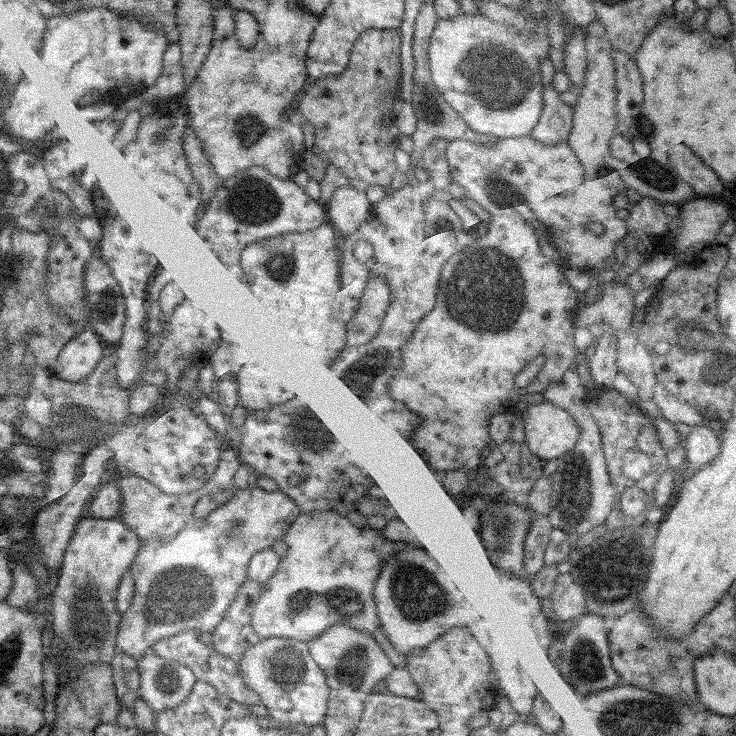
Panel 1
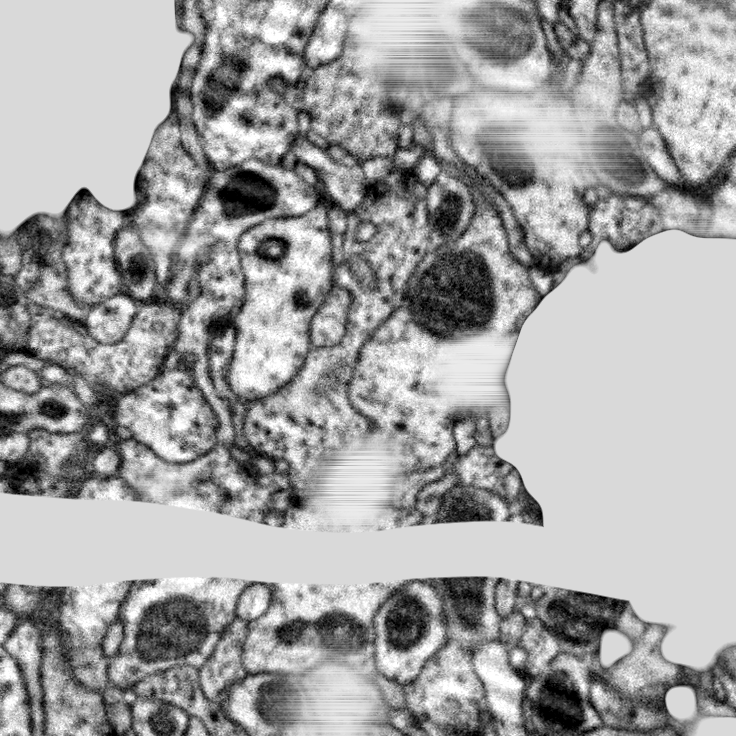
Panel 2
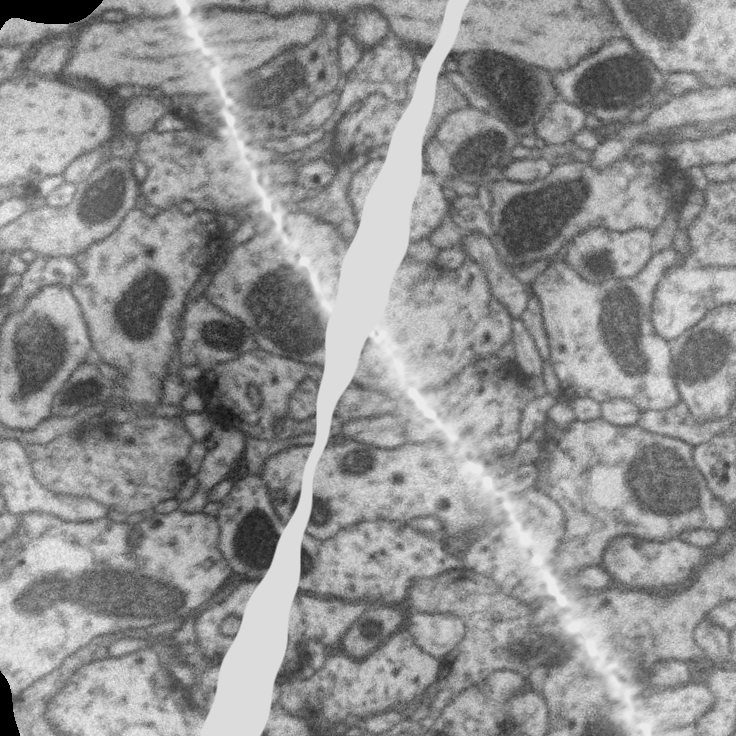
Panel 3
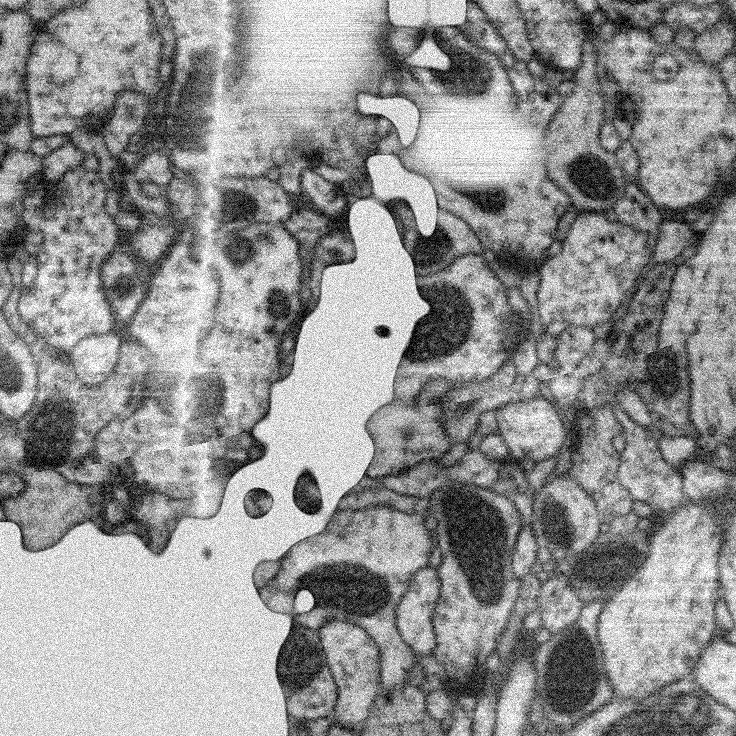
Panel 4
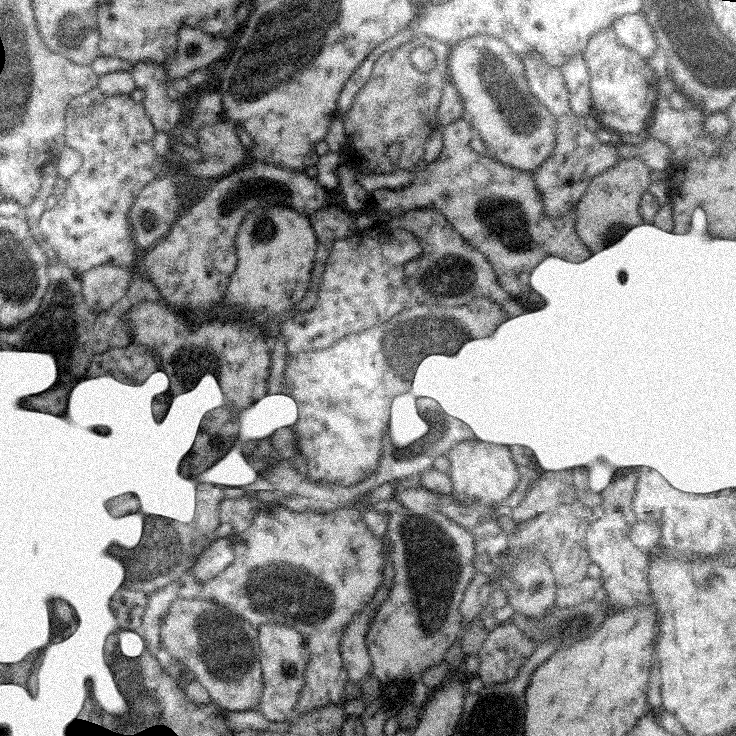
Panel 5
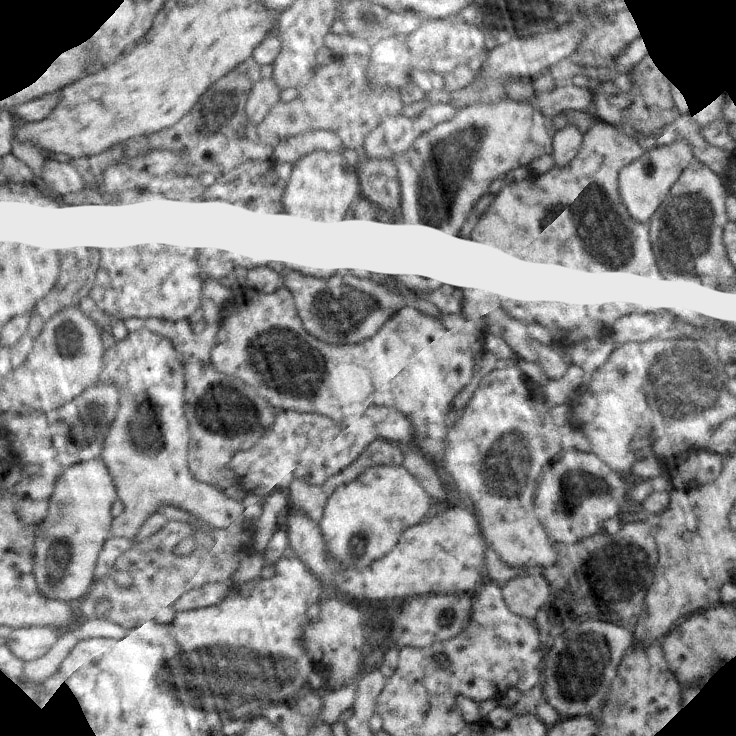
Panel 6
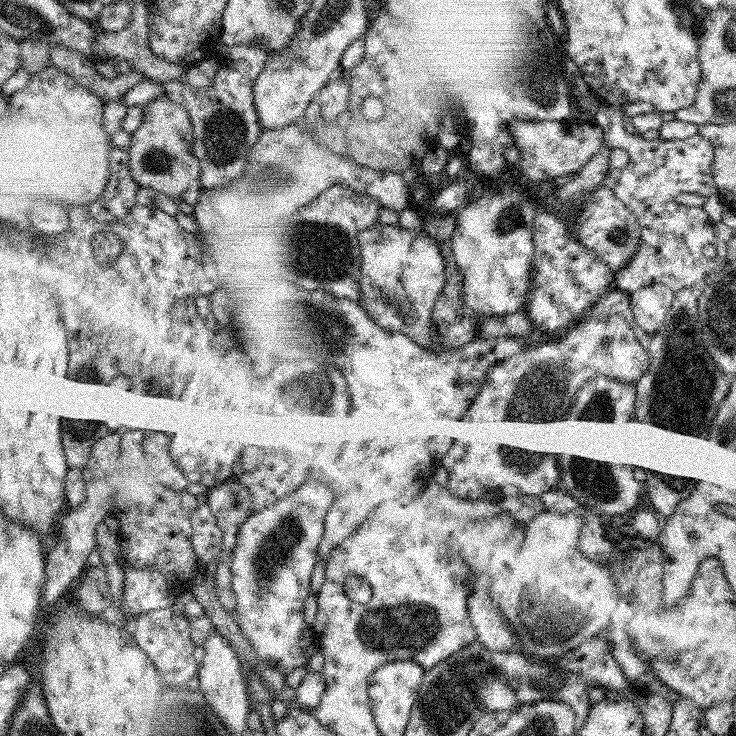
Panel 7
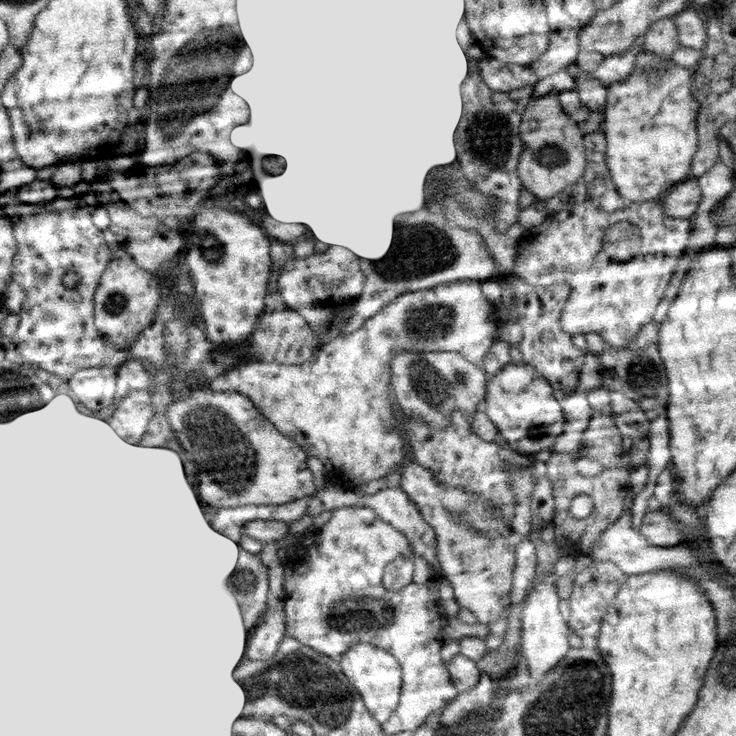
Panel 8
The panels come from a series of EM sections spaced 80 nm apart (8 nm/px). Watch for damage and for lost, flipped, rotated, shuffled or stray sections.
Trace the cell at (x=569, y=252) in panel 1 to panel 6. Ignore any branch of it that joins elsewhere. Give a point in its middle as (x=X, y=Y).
(x=145, y=445)

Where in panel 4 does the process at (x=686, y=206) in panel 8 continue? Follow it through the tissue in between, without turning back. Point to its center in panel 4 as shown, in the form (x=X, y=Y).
(x=674, y=237)

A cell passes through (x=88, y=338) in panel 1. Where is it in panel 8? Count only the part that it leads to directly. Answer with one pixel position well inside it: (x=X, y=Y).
(x=96, y=388)

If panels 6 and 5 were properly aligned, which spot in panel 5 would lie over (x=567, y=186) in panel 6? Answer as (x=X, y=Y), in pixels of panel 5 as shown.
(x=330, y=636)

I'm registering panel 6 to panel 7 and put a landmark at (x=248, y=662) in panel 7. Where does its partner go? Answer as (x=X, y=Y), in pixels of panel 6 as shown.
(x=511, y=97)

